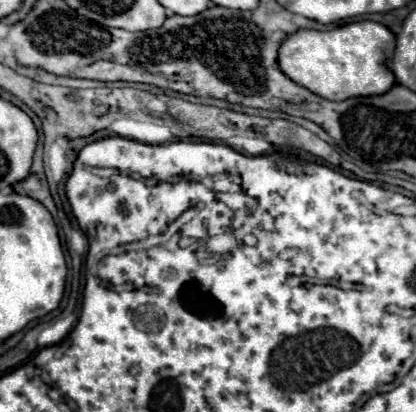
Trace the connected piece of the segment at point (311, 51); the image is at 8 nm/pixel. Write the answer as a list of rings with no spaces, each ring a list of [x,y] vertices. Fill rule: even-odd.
[[[374,21],[348,23],[330,31],[302,29],[282,43],[278,63],[284,75],[308,91],[328,101],[346,101],[350,97],[382,95],[392,89],[396,77],[388,67],[388,59],[392,59],[394,45],[396,35]]]

